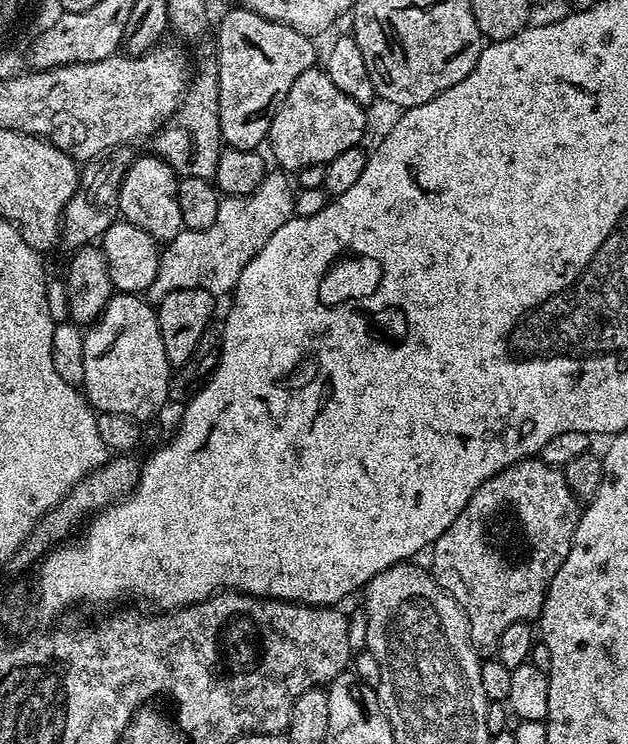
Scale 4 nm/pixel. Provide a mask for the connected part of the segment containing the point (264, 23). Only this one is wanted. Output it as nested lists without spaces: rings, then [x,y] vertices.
[[[233,6],[220,20],[220,29],[216,32],[216,73],[218,74],[218,118],[220,119],[220,138],[229,148],[238,150],[256,150],[267,141],[268,131],[274,114],[284,104],[294,78],[302,70],[310,70],[317,63],[313,37],[302,34],[282,22],[262,18],[250,10]]]

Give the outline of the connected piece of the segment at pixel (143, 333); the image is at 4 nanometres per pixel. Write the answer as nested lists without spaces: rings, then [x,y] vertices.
[[[113,294],[108,299],[108,304],[104,307],[104,313],[84,332],[84,379],[82,381],[82,391],[88,403],[92,405],[97,413],[113,412],[114,414],[131,416],[134,420],[147,422],[151,416],[159,414],[160,407],[163,404],[167,405],[169,403],[168,383],[171,382],[173,375],[173,369],[170,367],[166,358],[166,346],[162,346],[162,330],[158,326],[155,307],[140,294]]]

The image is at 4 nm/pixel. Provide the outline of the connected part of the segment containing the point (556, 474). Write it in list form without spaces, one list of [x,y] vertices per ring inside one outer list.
[[[539,458],[519,460],[519,462],[510,465],[506,470],[494,474],[486,482],[482,482],[482,486],[478,486],[478,490],[474,490],[474,494],[470,498],[470,502],[466,502],[462,514],[458,514],[458,518],[454,518],[454,522],[450,522],[450,526],[437,538],[430,549],[430,555],[432,555],[431,574],[435,578],[436,583],[456,599],[458,606],[466,614],[468,633],[472,639],[473,648],[481,653],[491,653],[498,646],[498,638],[502,638],[502,630],[508,629],[509,626],[514,626],[516,622],[522,622],[523,620],[532,622],[539,617],[550,582],[554,578],[554,574],[558,574],[558,566],[562,566],[562,562],[566,562],[566,554],[570,554],[574,530],[580,521],[581,511],[581,501],[577,500],[576,495],[570,490],[563,471],[559,468],[550,467],[549,464]]]

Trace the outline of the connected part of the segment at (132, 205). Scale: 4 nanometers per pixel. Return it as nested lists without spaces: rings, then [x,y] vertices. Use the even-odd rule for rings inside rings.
[[[155,154],[140,156],[129,163],[120,183],[119,215],[134,226],[146,230],[157,242],[175,241],[176,235],[185,231],[182,210],[178,210],[178,186],[175,170],[162,157]]]

